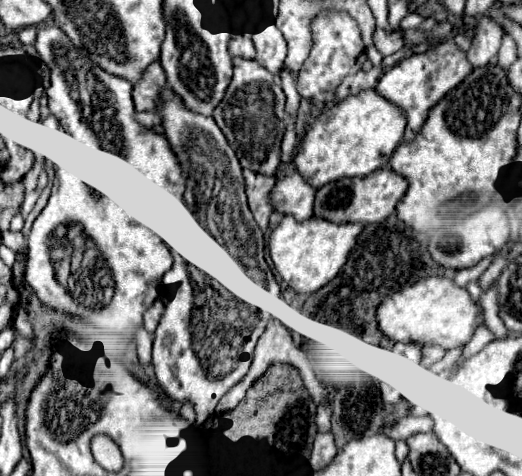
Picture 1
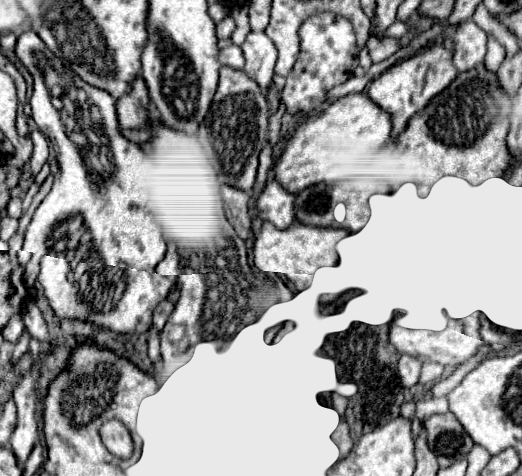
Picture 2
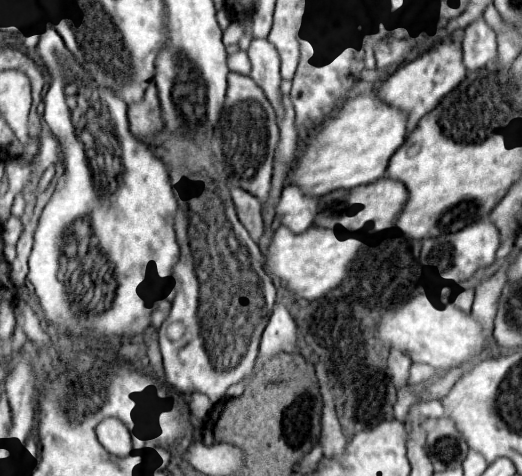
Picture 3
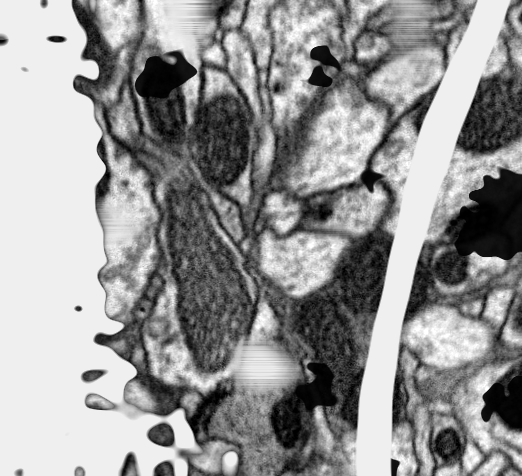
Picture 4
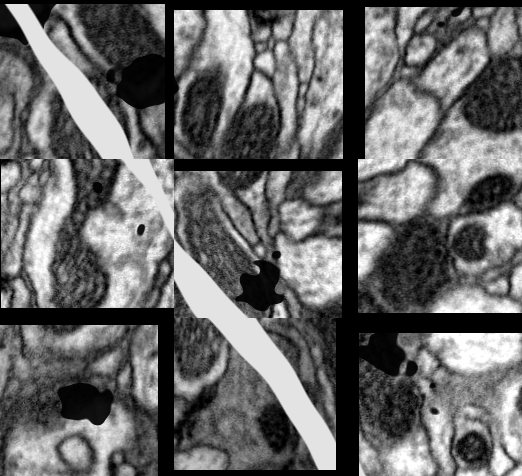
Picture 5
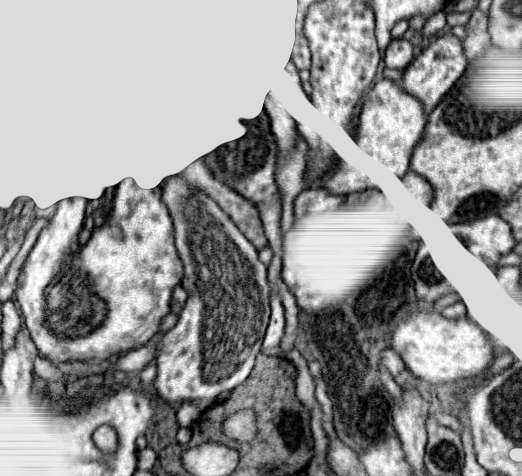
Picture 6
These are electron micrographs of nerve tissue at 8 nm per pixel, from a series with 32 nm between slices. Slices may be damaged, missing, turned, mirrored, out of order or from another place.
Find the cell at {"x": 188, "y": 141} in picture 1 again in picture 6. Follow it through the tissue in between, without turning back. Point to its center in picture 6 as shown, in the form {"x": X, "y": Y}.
{"x": 209, "y": 353}

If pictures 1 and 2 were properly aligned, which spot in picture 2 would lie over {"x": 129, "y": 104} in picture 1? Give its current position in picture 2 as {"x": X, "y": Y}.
{"x": 111, "y": 117}

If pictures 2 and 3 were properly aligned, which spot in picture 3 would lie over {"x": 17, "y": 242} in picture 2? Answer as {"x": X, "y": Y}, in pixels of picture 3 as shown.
{"x": 25, "y": 244}

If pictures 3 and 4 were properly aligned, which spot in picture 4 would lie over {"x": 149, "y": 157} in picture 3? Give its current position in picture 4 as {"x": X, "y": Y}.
{"x": 129, "y": 162}

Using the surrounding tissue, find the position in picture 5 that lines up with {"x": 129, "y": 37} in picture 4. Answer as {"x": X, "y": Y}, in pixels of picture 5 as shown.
{"x": 186, "y": 33}

